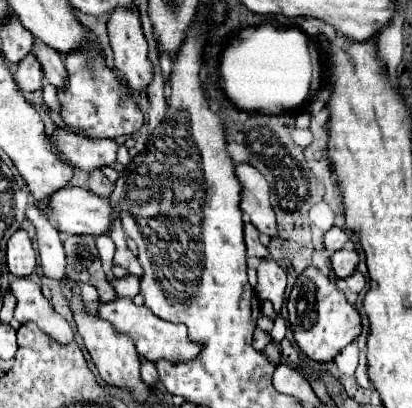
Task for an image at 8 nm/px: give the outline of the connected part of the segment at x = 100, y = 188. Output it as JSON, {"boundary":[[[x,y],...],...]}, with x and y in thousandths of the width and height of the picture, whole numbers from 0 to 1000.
{"boundary":[[[245,417],[221,422],[221,431],[216,431],[216,461],[221,461],[235,480],[269,480],[269,471],[274,471],[274,451],[250,431]]]}

